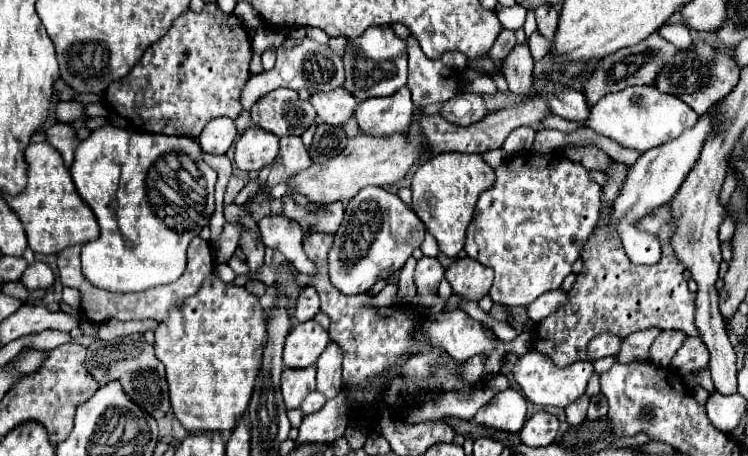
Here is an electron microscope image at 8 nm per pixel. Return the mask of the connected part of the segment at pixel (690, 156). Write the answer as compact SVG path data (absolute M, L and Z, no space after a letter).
M708 112L698 120L698 124L692 130L686 130L684 136L644 152L636 160L636 164L628 166L626 180L612 204L612 212L610 212L606 228L608 228L608 232L616 232L616 236L622 240L626 252L632 258L636 258L636 264L656 264L660 260L660 242L656 240L656 236L636 230L640 218L644 218L654 208L668 204L672 200L672 196L680 188L680 182L684 182L684 174L688 174L688 170L696 164L696 158L700 156L700 146L704 144L706 134L710 134L710 132L712 132L712 120L710 120L710 112Z

